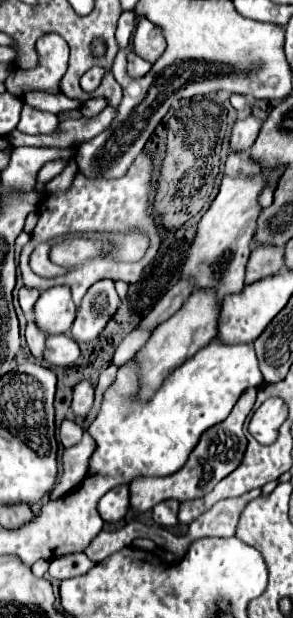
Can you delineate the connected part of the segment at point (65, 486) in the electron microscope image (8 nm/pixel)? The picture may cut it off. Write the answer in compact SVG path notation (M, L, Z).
M85 431L81 443L77 443L77 445L73 445L73 447L63 451L63 475L55 483L53 493L49 493L51 499L57 499L57 497L69 493L79 483L79 479L85 477L87 467L89 467L87 465L89 457L93 455L93 447L95 447L93 445L93 437Z

